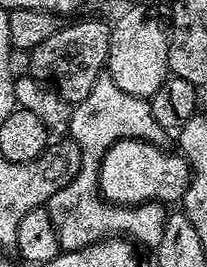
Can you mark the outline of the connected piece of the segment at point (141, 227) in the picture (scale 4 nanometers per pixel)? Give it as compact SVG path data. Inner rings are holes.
M107 72L102 73L94 88L90 88L86 100L73 105L70 137L82 152L82 168L74 175L70 184L59 189L44 207L58 232L61 249L81 250L96 242L119 236L137 245L142 244L148 250L154 250L162 240L167 207L158 202L144 202L131 207L114 206L99 195L100 161L110 147L127 138L157 144L163 143L163 138L166 138L166 132L160 127L158 120L154 120L151 101L130 96L130 92L122 92L122 88L114 84Z

